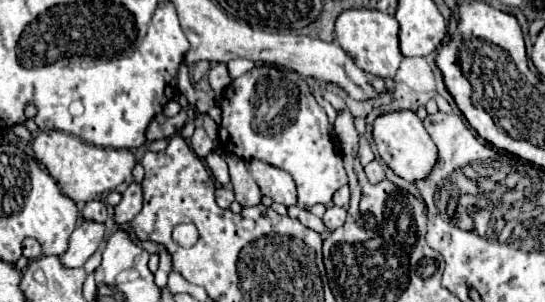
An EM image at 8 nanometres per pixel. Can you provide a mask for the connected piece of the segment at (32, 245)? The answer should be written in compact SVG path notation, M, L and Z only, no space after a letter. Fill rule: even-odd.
M26 237L24 241L22 241L22 255L26 257L26 259L38 259L40 255L42 255L42 249L40 249L40 243L36 241L36 239L32 239L32 237Z

